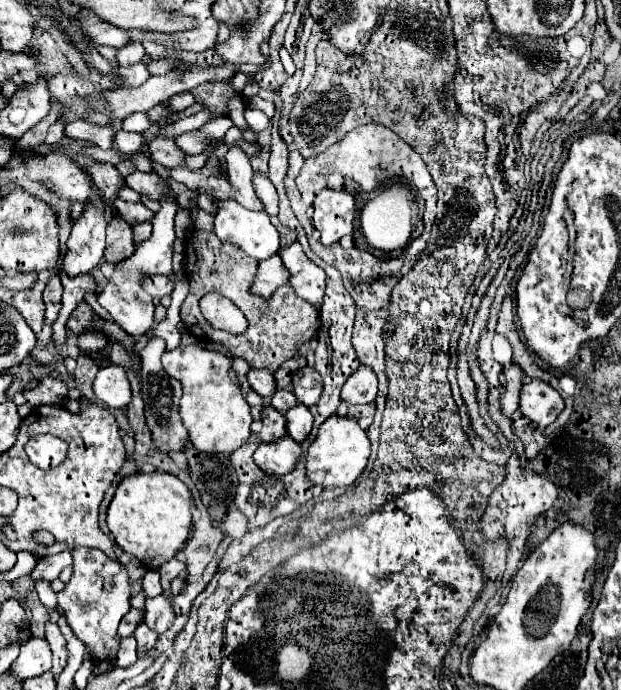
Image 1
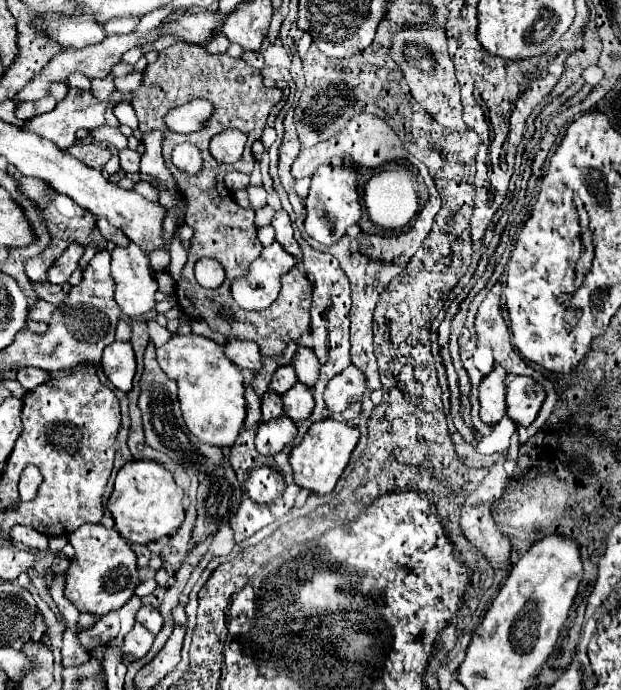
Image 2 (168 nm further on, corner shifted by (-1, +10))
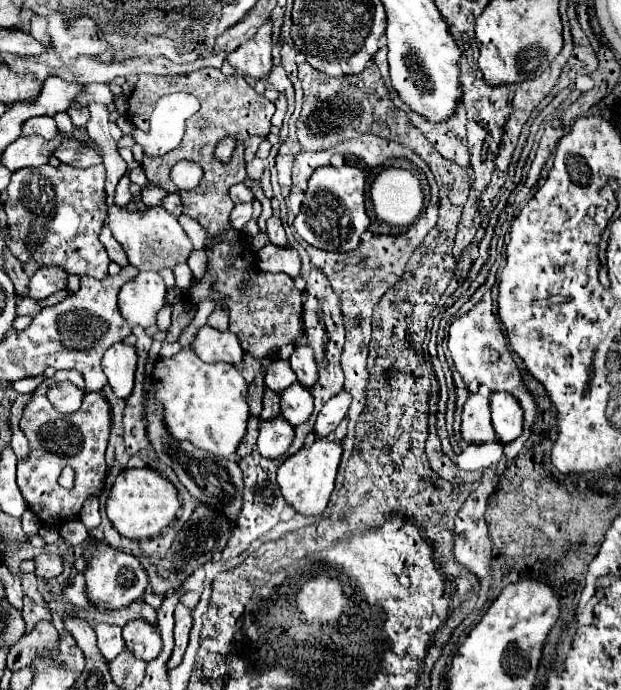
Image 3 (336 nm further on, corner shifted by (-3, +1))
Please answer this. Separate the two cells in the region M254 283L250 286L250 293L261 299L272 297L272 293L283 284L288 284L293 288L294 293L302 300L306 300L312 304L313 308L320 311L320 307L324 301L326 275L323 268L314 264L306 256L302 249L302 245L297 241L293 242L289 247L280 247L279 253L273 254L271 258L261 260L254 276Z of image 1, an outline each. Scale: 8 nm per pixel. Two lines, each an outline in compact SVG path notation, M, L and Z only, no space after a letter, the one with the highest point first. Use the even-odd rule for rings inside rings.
M297 241L289 247L280 247L279 256L289 272L287 284L293 288L296 296L308 301L313 308L320 311L326 285L326 275L323 268L308 259L302 245Z
M279 253L273 254L271 258L261 260L254 276L254 283L250 286L250 293L261 299L272 297L272 293L279 286L287 284L289 280L289 272L283 265Z

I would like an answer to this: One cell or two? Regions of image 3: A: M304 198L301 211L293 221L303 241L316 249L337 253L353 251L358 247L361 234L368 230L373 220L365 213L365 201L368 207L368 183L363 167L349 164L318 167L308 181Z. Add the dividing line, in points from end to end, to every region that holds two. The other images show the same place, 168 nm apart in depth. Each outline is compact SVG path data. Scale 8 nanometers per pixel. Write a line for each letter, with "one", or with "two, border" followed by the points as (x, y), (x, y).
A: one

